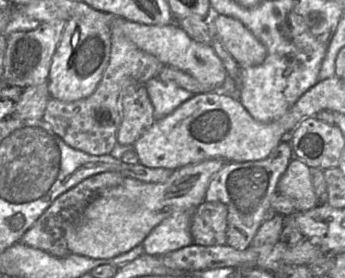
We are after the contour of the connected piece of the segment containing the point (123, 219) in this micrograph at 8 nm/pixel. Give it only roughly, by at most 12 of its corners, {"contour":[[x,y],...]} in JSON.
{"contour":[[206,159],[162,183],[125,178],[97,195],[66,241],[109,259],[161,221],[195,210],[226,164]]}

